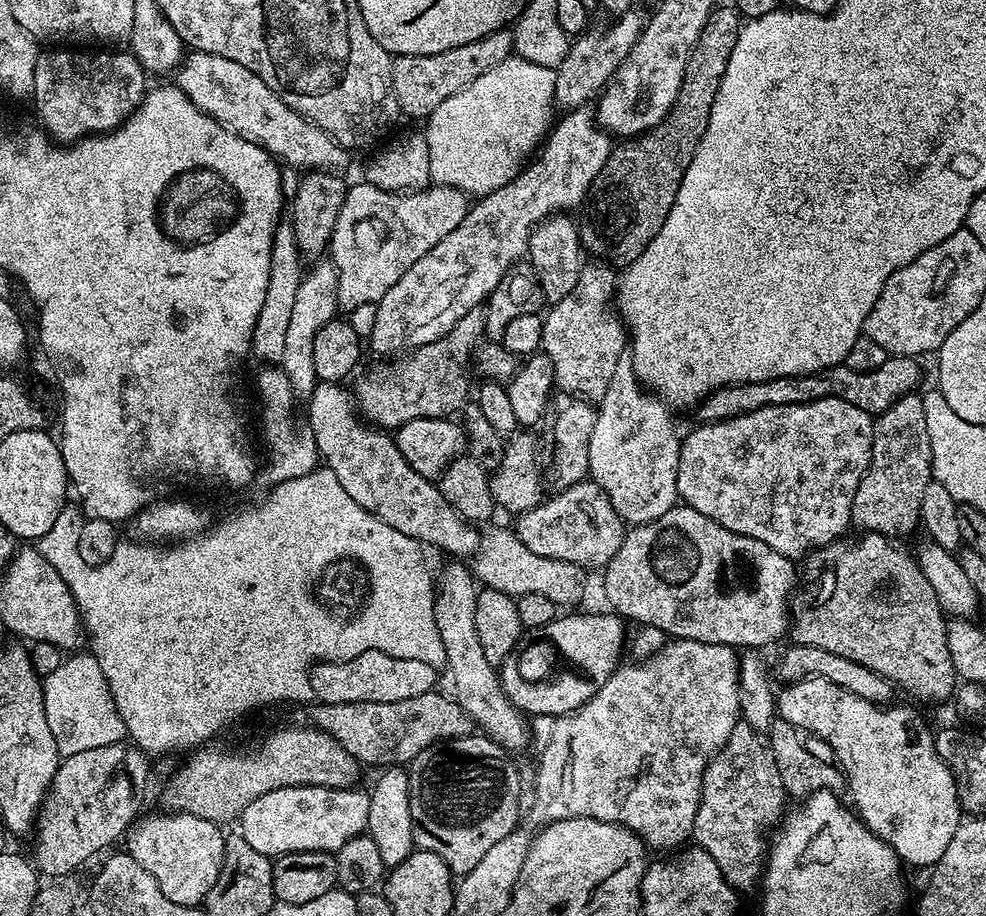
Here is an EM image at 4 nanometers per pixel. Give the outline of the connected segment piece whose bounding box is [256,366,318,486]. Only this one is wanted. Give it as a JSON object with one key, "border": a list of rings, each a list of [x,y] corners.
{"border":[[[279,366],[261,367],[256,376],[256,392],[260,395],[260,420],[264,423],[264,440],[268,443],[268,465],[263,465],[262,480],[268,486],[286,482],[290,478],[302,478],[302,474],[310,474],[318,467],[318,453],[312,433],[307,430],[296,432],[292,425],[292,402],[294,395],[286,374]]]}

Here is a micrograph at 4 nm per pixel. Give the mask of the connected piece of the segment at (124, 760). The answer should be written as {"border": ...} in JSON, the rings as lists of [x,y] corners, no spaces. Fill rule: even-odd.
{"border":[[[128,742],[95,747],[61,759],[34,825],[34,864],[43,875],[67,877],[127,833],[142,812],[140,803],[148,784],[147,759],[141,749]]]}

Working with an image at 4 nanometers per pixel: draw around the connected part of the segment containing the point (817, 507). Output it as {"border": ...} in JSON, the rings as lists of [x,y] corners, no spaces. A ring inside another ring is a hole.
{"border":[[[837,396],[805,404],[767,404],[734,418],[697,423],[697,428],[680,442],[677,497],[726,530],[746,538],[758,538],[758,542],[764,542],[770,550],[778,550],[783,556],[797,558],[811,548],[827,549],[850,528],[848,456],[872,455],[873,423],[873,413],[858,410],[858,406]]]}

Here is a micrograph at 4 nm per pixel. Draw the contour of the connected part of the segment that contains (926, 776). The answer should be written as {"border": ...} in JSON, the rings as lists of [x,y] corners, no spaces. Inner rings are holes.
{"border":[[[810,677],[781,688],[776,696],[779,719],[790,722],[801,733],[813,732],[832,747],[837,762],[848,775],[848,792],[852,795],[850,804],[862,823],[875,836],[886,841],[905,865],[917,864],[927,869],[937,864],[942,854],[946,854],[946,846],[950,846],[954,830],[958,830],[962,823],[962,809],[955,779],[935,749],[935,735],[933,729],[928,729],[927,722],[912,708],[878,705],[825,677]]]}

